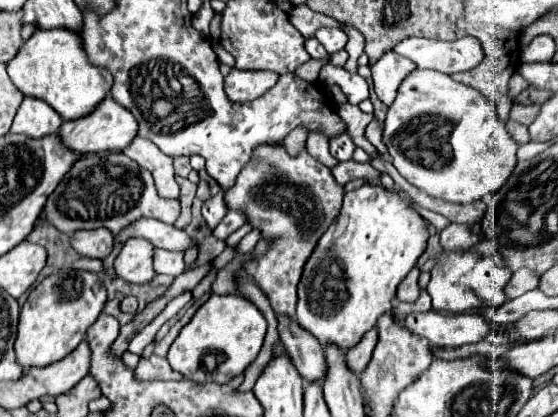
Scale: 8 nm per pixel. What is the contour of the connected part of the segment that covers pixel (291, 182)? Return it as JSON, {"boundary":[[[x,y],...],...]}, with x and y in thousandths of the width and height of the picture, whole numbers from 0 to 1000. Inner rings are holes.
{"boundary":[[[466,345],[455,355],[448,388],[430,408],[423,422],[423,436],[416,451],[405,456],[401,484],[412,504],[437,508],[441,532],[452,542],[452,552],[466,552],[466,566],[484,580],[484,595],[470,609],[459,614],[455,624],[444,624],[434,647],[466,686],[466,695],[480,710],[484,734],[495,758],[509,753],[516,763],[527,763],[530,748],[530,691],[538,676],[541,643],[552,624],[552,614],[563,604],[573,566],[588,552],[588,542],[599,532],[613,499],[613,475],[616,475],[616,446],[602,441],[599,422],[584,398],[566,388],[552,365],[538,365],[534,374],[516,374],[505,345],[484,350],[484,345]]]}

